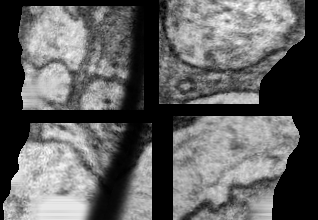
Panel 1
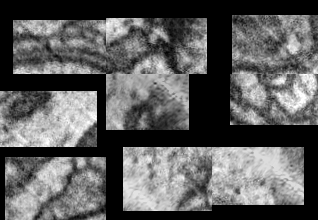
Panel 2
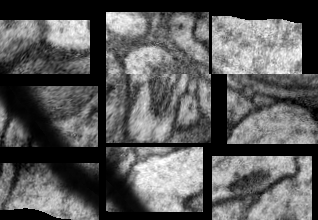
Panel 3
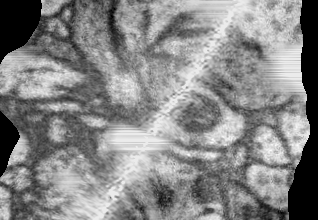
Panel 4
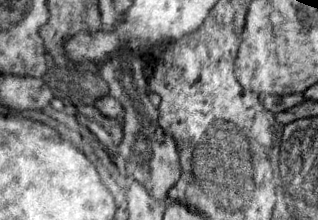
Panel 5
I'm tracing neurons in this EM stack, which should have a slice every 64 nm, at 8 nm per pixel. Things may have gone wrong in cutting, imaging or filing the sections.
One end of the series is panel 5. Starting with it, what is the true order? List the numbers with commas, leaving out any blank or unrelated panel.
5, 1, 3, 2, 4

